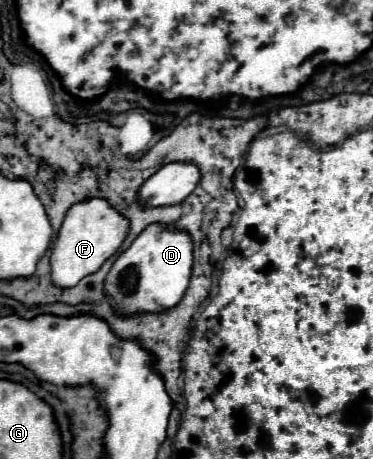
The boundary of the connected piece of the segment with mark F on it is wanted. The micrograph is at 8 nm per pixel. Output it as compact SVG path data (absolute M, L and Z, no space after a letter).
M87 197L75 205L65 215L65 221L57 233L51 249L51 279L57 287L73 287L85 275L95 273L111 255L117 253L121 243L129 233L129 219L121 215L107 199Z

